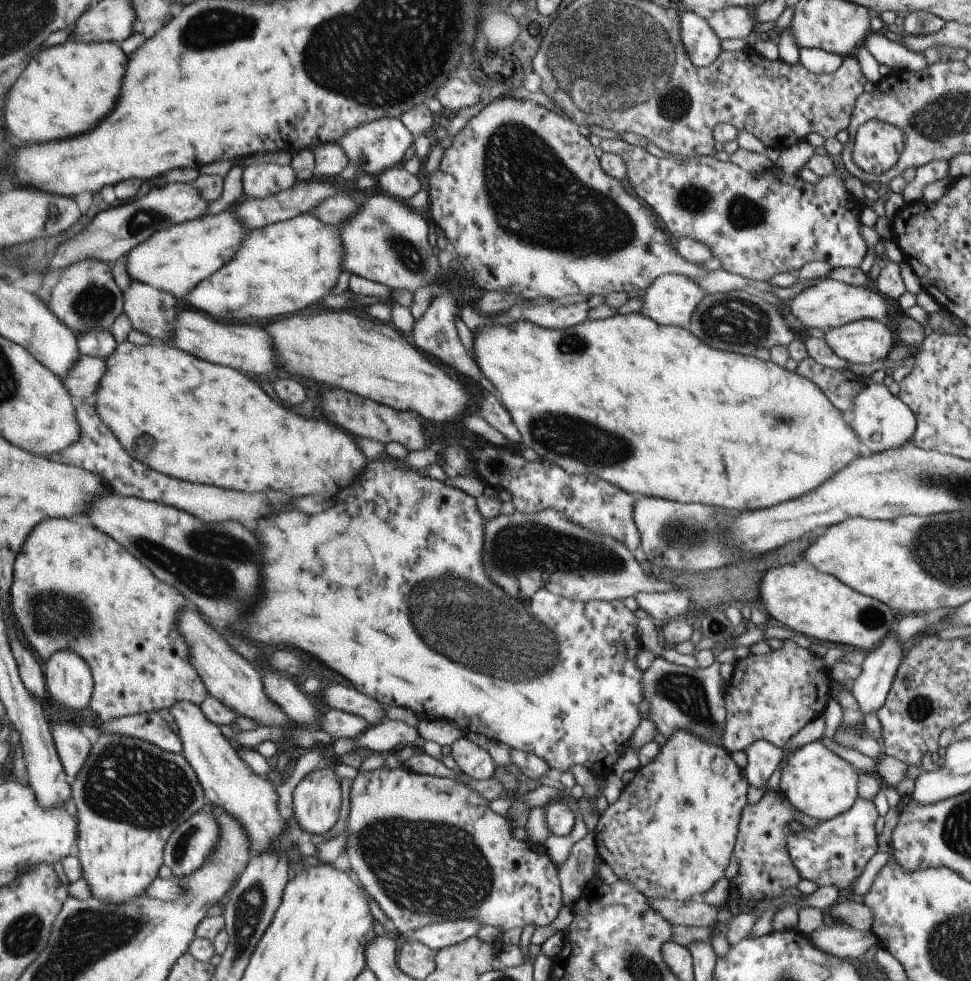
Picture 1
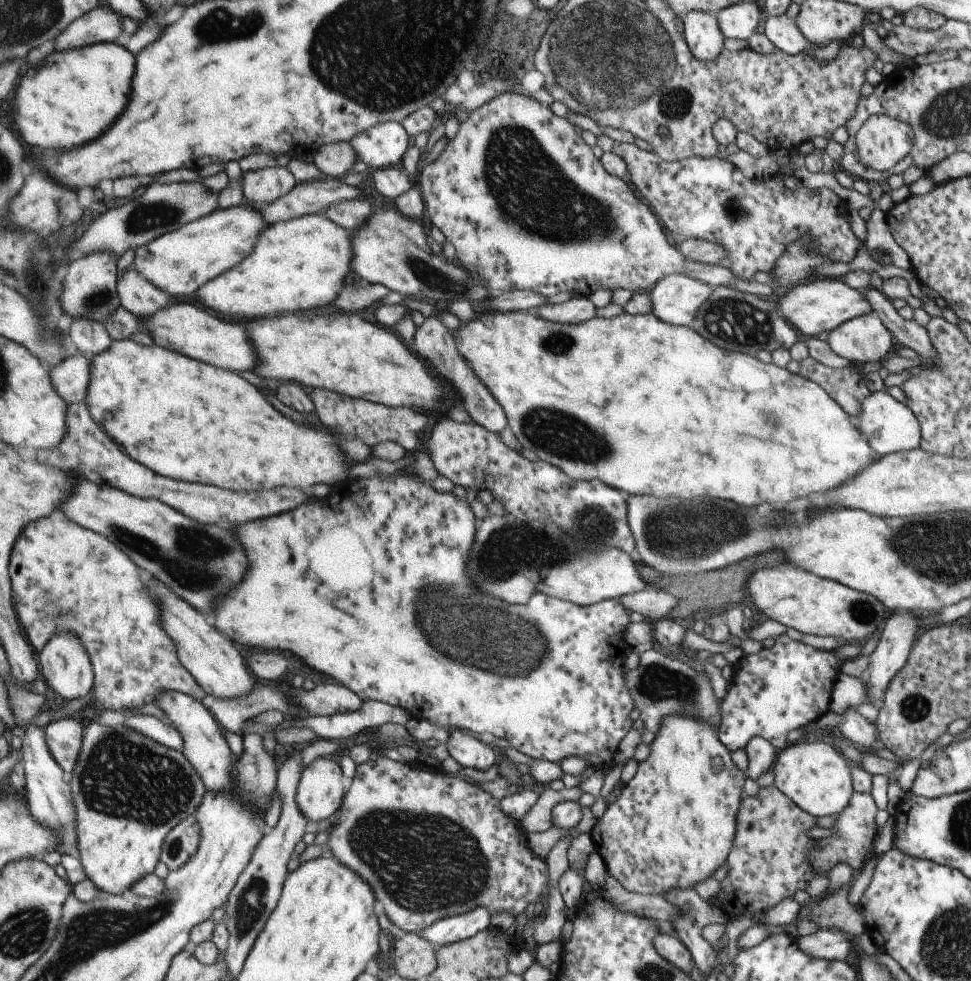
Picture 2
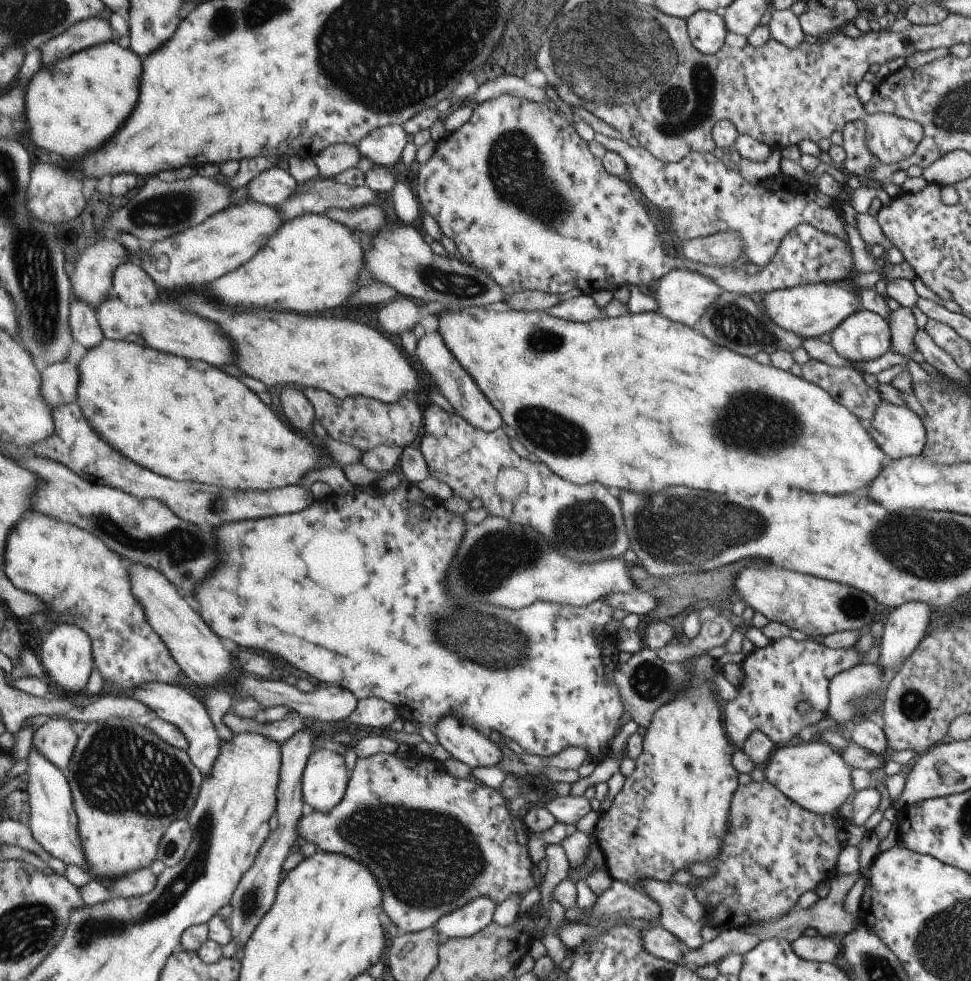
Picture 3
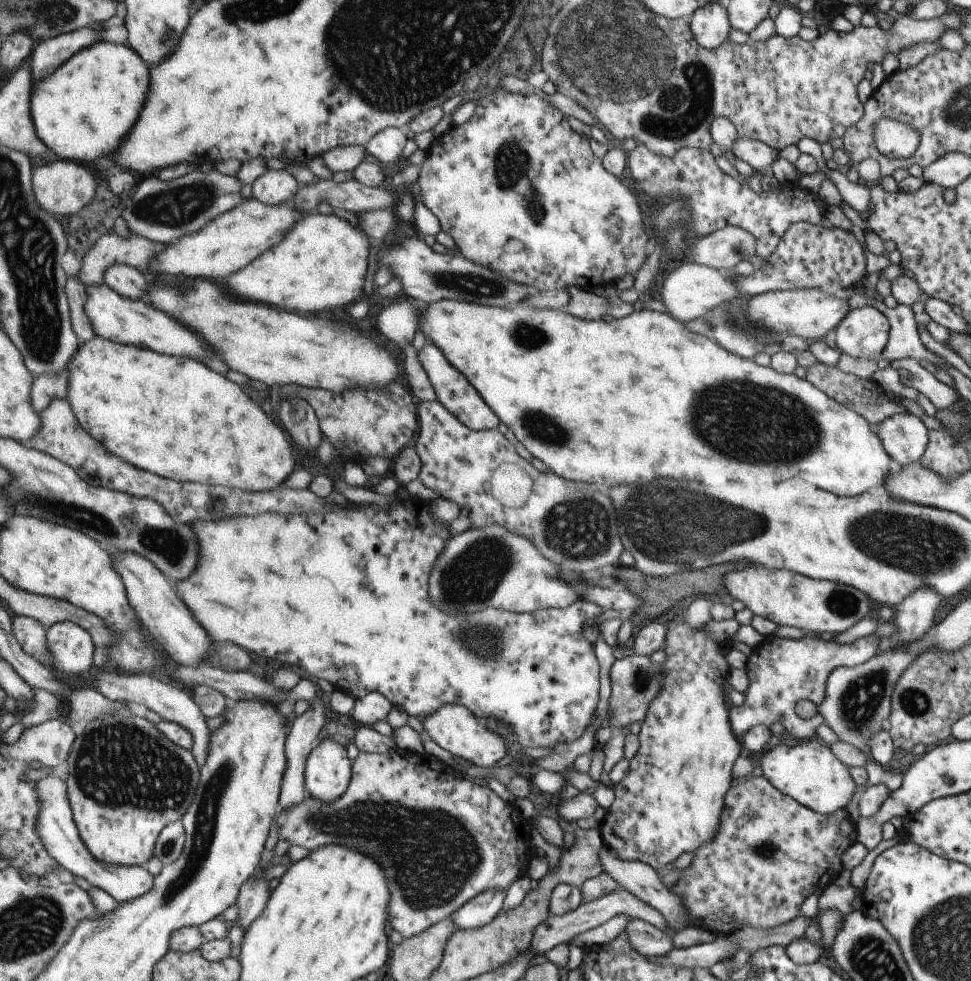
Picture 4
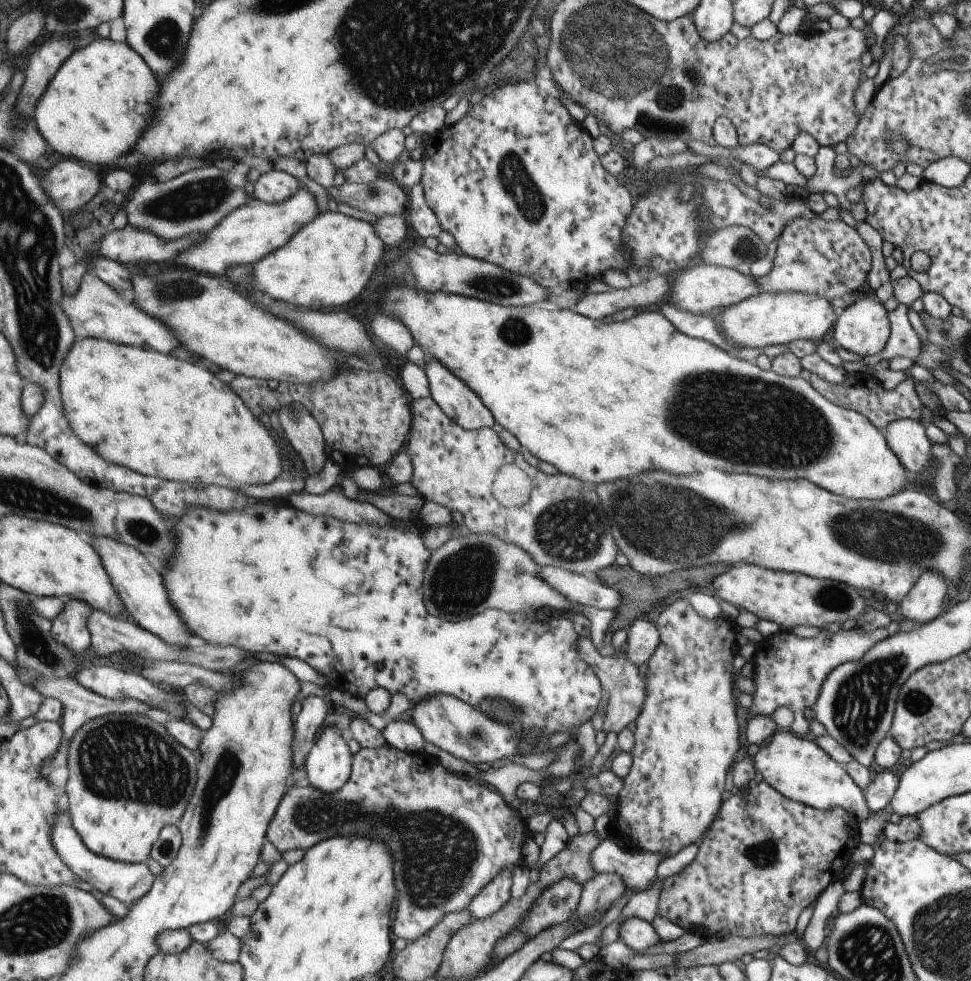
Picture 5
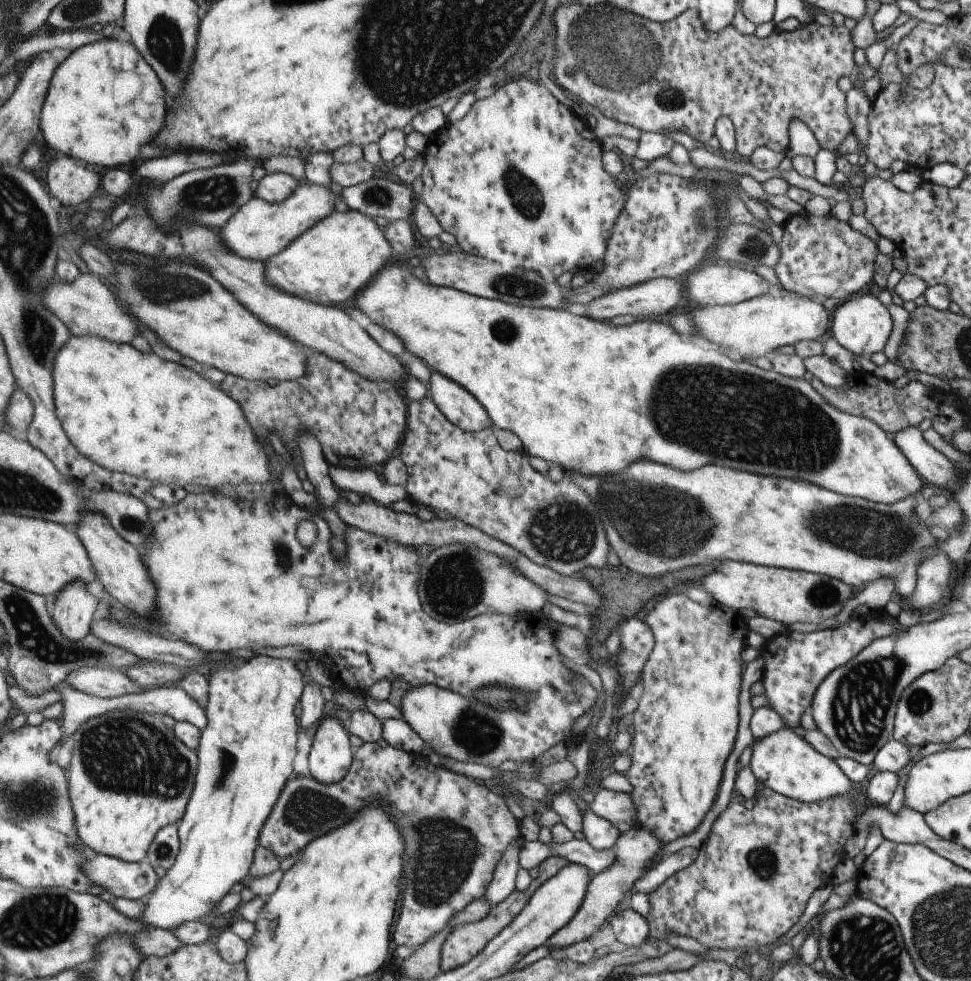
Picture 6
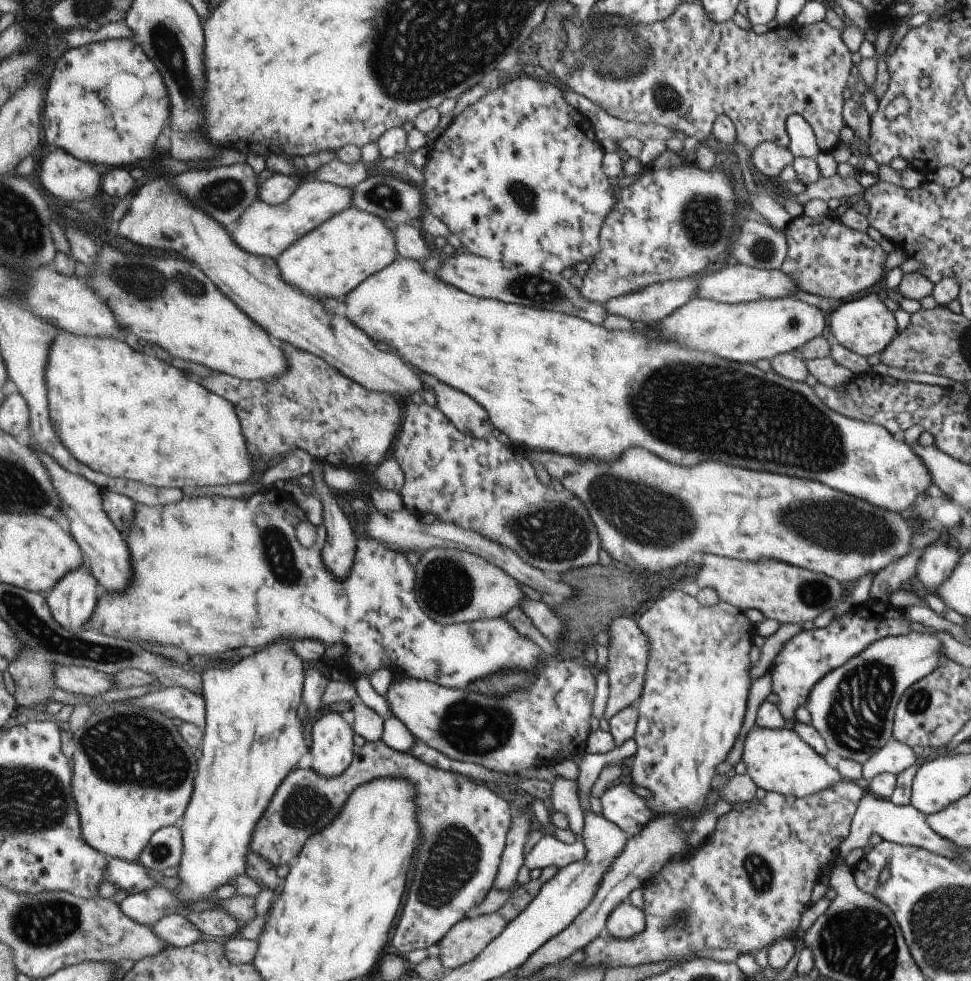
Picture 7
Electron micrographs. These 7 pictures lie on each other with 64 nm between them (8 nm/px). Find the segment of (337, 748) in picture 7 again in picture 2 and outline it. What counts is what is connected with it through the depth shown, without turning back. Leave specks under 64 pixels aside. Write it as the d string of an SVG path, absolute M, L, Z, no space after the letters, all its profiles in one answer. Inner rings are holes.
M326 756L317 757L305 766L298 780L295 802L298 811L306 816L309 822L308 828L314 829L314 825L321 820L331 820L332 814L338 811L343 796L343 774L339 769L339 763Z

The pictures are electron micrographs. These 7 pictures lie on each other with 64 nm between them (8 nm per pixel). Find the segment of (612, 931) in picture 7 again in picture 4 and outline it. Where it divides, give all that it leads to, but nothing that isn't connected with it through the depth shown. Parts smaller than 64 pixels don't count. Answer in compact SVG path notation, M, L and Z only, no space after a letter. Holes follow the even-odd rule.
M631 919L624 926L624 935L630 947L644 956L664 955L671 949L671 936L664 934L649 923Z

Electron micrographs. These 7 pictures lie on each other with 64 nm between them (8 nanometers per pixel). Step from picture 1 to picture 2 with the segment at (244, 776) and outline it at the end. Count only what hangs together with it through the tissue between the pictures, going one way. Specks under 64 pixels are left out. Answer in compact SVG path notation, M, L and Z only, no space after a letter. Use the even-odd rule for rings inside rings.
M161 691L152 703L165 714L167 722L171 722L177 729L184 742L181 751L199 775L206 790L225 790L232 773L232 754L225 743L221 727L212 714L196 698L177 691Z

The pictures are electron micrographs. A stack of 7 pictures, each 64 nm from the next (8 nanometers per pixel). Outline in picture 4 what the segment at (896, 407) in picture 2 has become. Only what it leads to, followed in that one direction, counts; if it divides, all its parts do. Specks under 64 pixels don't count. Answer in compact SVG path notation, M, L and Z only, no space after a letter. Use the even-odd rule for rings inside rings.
M909 412L899 413L883 419L879 425L881 427L879 432L876 432L876 435L879 437L885 452L890 456L895 467L901 468L920 460L928 443L928 429L917 416Z

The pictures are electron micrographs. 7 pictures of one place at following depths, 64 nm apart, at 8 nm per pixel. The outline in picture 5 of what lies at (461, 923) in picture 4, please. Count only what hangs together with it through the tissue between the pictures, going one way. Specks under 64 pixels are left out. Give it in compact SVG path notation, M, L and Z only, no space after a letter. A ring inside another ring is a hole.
M501 869L494 879L491 879L468 904L467 909L472 921L489 916L495 912L509 896L511 888L511 871Z

